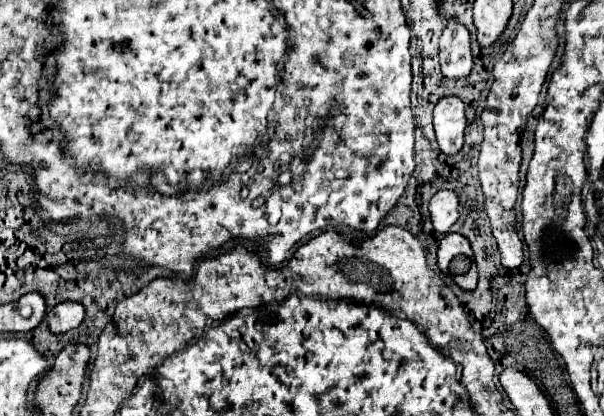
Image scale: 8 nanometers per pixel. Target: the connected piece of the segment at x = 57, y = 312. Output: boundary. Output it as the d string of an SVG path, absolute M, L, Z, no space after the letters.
M62 301L46 313L46 321L52 333L66 333L76 329L84 319L84 307L76 301Z

